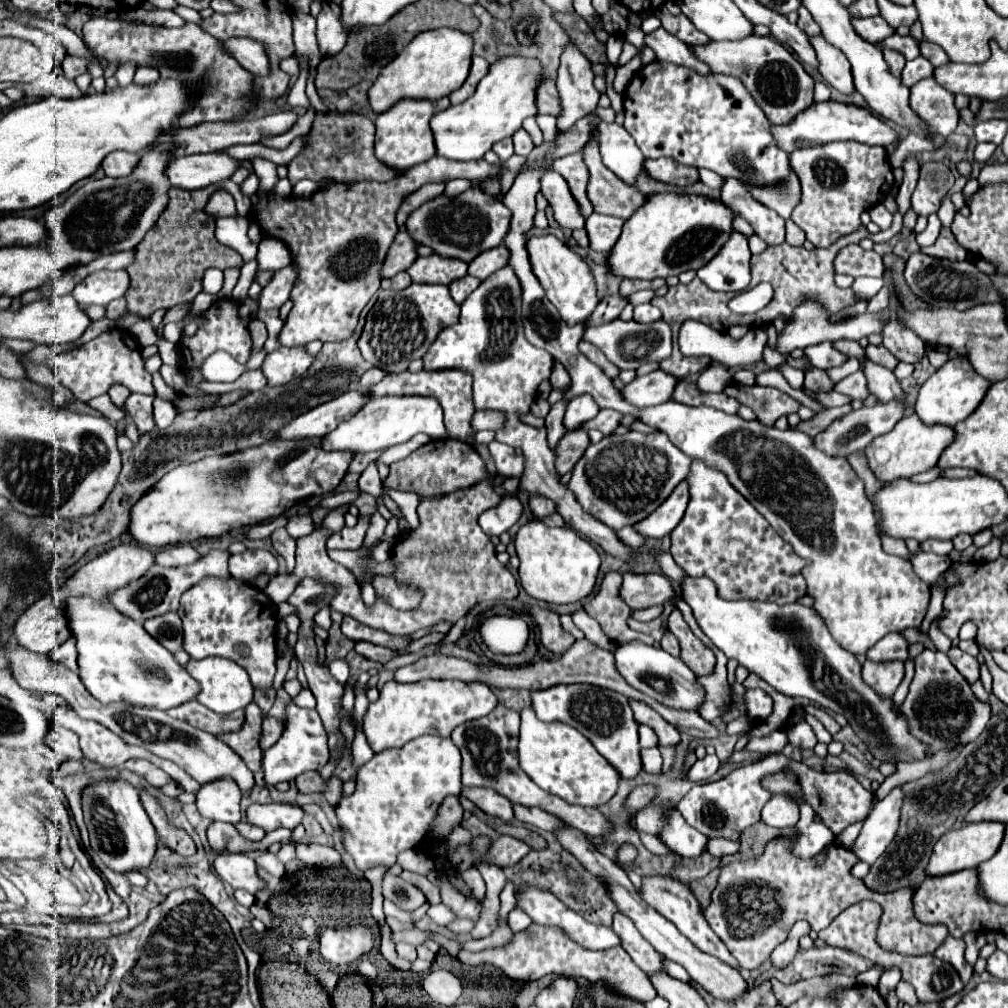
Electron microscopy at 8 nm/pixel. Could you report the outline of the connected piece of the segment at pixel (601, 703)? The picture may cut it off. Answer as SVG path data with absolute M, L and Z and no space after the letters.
M557 684L547 690L531 692L531 698L533 710L541 720L561 720L563 724L579 730L595 744L599 754L619 770L621 778L635 778L641 772L641 746L637 736L639 724L635 722L629 700L623 694L591 684Z

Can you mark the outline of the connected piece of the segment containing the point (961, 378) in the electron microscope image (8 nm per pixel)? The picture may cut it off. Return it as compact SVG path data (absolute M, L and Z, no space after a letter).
M951 358L947 364L943 364L921 388L915 400L915 414L921 418L923 424L943 424L943 426L955 426L957 422L965 420L973 410L979 406L981 398L985 396L985 390L991 384L985 382L971 366L965 362L965 358Z

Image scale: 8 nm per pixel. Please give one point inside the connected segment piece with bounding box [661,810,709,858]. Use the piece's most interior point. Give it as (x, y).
(679, 836)

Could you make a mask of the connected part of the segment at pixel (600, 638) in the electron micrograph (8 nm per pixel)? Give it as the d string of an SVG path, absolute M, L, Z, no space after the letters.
M585 610L575 612L575 614L573 614L573 622L585 632L585 638L587 638L589 642L593 642L597 648L603 648L603 650L607 650L607 652L611 652L611 654L617 650L617 644L611 642L611 640L605 636L605 632L603 632L601 626L597 624L597 620L593 620Z

